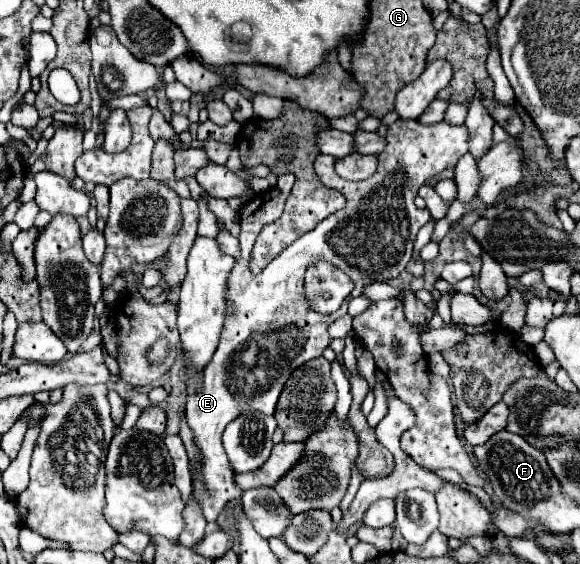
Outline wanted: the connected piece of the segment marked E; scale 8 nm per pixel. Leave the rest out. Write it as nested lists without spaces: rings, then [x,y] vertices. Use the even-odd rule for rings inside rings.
[[[396,120],[388,126],[386,148],[382,160],[372,178],[362,182],[350,182],[334,174],[334,190],[340,190],[348,204],[344,210],[326,218],[318,228],[306,232],[292,242],[282,254],[274,258],[254,276],[248,268],[252,246],[260,230],[278,220],[284,210],[286,196],[294,186],[294,176],[278,176],[276,188],[256,194],[240,210],[240,248],[242,258],[236,262],[228,280],[228,302],[234,308],[234,316],[226,320],[220,336],[220,344],[206,364],[202,374],[188,364],[188,389],[186,398],[186,422],[192,428],[194,442],[200,448],[198,466],[192,470],[194,498],[202,508],[206,522],[216,522],[222,508],[232,498],[240,498],[242,490],[234,486],[234,472],[228,464],[222,432],[224,428],[246,410],[258,408],[264,414],[274,414],[278,396],[290,378],[290,374],[306,364],[310,358],[322,354],[328,346],[328,324],[344,316],[348,300],[362,294],[364,284],[388,282],[396,278],[412,258],[418,230],[432,218],[428,210],[420,210],[414,204],[418,188],[430,178],[438,176],[446,168],[454,168],[456,162],[468,152],[466,126],[450,126],[446,122],[422,126],[416,120]],[[318,262],[330,262],[338,266],[354,282],[354,290],[334,314],[318,314],[306,306],[304,300],[304,272]]]

